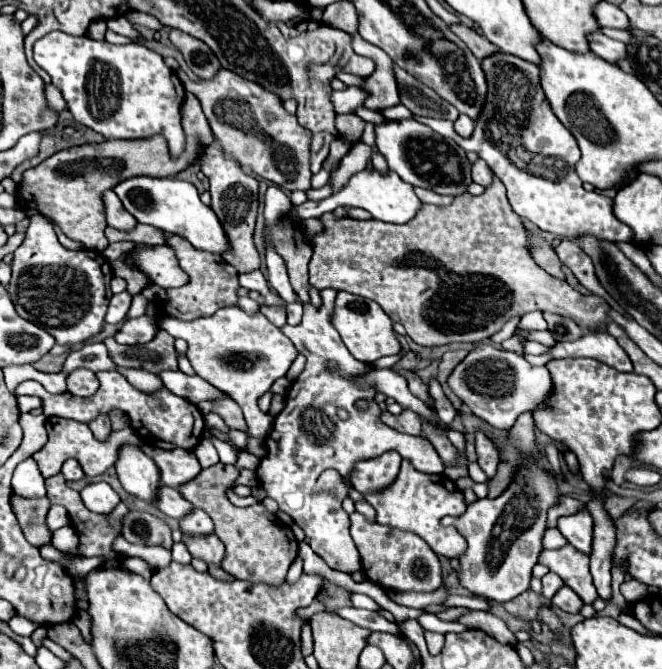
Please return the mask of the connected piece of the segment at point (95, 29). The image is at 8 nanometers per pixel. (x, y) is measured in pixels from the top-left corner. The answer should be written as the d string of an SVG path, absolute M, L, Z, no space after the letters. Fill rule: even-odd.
M94 20L86 32L86 36L94 38L94 40L104 40L104 34L106 34L106 22L104 20Z

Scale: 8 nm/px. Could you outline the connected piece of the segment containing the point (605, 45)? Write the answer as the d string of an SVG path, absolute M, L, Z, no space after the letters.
M602 32L590 34L590 50L610 64L618 64L626 56L626 44L604 36Z

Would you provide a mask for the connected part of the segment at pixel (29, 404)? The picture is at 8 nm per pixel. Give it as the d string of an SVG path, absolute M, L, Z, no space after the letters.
M20 396L18 408L20 408L20 412L30 412L34 408L42 408L42 400L36 396Z

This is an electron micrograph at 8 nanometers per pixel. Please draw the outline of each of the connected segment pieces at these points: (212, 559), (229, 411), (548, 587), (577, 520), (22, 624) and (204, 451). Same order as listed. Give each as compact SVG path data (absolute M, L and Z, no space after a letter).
M210 534L208 538L184 538L184 544L188 546L190 554L198 560L204 560L206 564L222 564L224 558L224 544L218 540L216 534Z
M224 398L224 400L216 402L214 412L218 412L230 428L238 428L238 430L248 432L248 430L246 430L246 422L244 422L244 418L242 418L242 414L240 414L240 406L238 406L236 402L232 402L230 398Z
M548 572L548 574L542 578L542 594L544 594L544 598L552 600L552 596L554 596L562 586L564 586L562 578L560 578L558 574L554 574L554 572Z
M584 510L560 518L558 520L558 530L562 536L580 552L590 554L590 542L592 542L592 516Z
M14 616L8 624L10 624L12 632L18 634L18 636L30 636L40 626L39 624L32 624L32 622L28 622L26 618L20 618L20 616Z
M198 444L196 450L194 450L194 454L200 460L202 468L208 468L208 466L218 464L218 454L216 454L216 448L212 444Z

